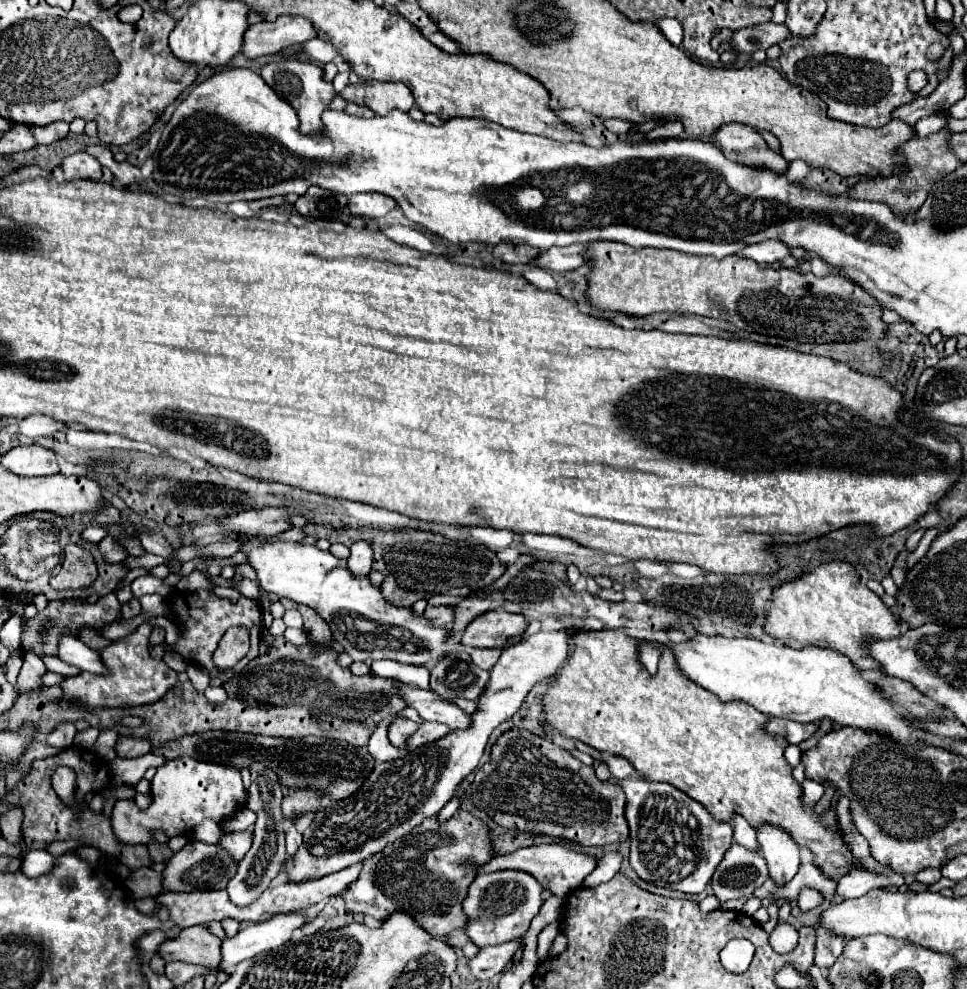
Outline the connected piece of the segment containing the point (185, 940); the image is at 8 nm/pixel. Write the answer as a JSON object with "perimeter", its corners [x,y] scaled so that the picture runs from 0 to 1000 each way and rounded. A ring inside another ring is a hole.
{"perimeter":[[[210,935],[189,939],[181,949],[171,949],[162,966],[166,966],[173,974],[191,972],[202,976],[226,976],[226,947],[218,945]]]}

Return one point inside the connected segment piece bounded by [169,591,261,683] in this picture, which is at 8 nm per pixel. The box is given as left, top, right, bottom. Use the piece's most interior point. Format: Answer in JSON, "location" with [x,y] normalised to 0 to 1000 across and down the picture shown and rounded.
{"location":[212,624]}

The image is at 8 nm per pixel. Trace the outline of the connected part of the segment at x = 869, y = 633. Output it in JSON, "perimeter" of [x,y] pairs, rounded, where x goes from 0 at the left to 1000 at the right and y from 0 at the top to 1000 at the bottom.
{"perimeter":[[[851,567],[841,577],[801,594],[795,616],[791,618],[791,640],[824,656],[826,652],[863,656],[880,664],[888,676],[909,674],[897,658],[901,648],[932,642],[930,630],[919,614],[888,587],[884,573],[872,567]]]}

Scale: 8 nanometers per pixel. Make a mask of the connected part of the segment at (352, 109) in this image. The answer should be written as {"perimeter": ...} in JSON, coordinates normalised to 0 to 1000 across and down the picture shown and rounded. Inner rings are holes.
{"perimeter":[[[361,104],[361,106],[357,108],[357,114],[365,116],[365,118],[371,118],[371,120],[384,120],[384,118],[388,118],[388,114],[386,114],[384,110],[373,108],[373,106],[365,106],[365,104]]]}

